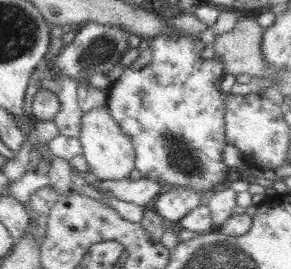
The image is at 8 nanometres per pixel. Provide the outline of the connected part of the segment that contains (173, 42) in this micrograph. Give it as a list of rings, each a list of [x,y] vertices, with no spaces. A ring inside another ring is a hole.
[[[177,32],[158,35],[157,37],[142,38],[138,46],[139,56],[130,66],[125,67],[118,80],[110,84],[108,96],[104,98],[111,117],[120,125],[123,134],[129,137],[129,140],[131,140],[133,144],[136,153],[135,169],[141,172],[143,178],[152,179],[153,181],[157,180],[157,183],[160,183],[164,189],[170,188],[171,185],[180,185],[193,191],[205,191],[207,194],[211,194],[213,187],[219,185],[219,183],[227,177],[227,169],[229,169],[229,167],[223,160],[223,149],[225,149],[225,145],[228,144],[225,135],[225,104],[219,88],[225,76],[224,65],[218,57],[203,59],[201,53],[203,53],[205,47],[205,43],[198,37],[185,36]]]

